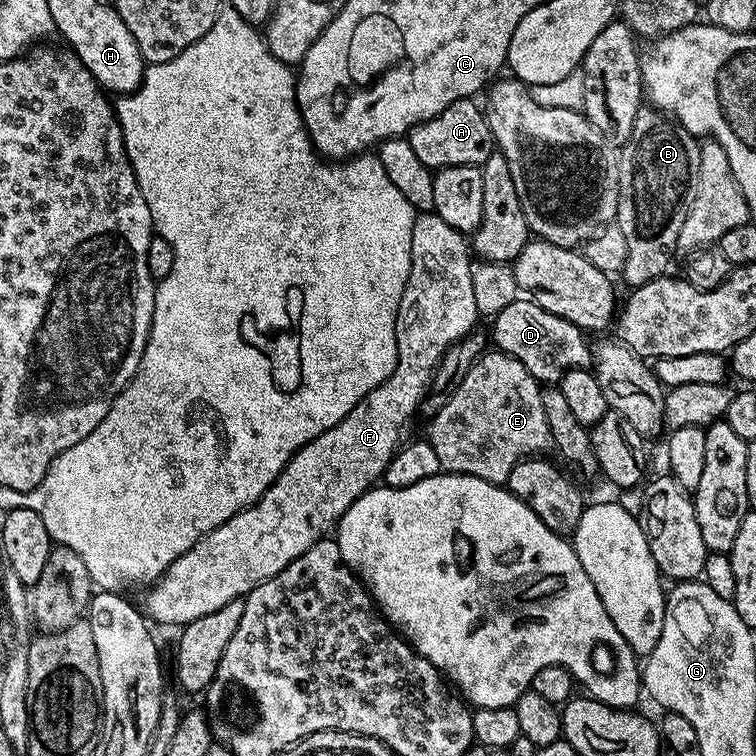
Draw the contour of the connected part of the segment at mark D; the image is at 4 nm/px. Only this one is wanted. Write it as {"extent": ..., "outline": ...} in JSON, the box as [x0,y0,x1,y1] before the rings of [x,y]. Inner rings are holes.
{"extent":[490,298,594,385],"outline":[[[518,298],[514,302],[510,302],[510,306],[506,306],[506,310],[491,317],[490,324],[492,324],[491,343],[493,340],[496,343],[493,345],[499,351],[518,358],[518,362],[522,362],[522,366],[526,366],[526,370],[530,370],[530,374],[534,379],[539,380],[541,385],[559,385],[560,379],[570,370],[588,368],[593,363],[594,348],[591,343],[588,345],[589,337],[584,329],[574,326],[566,318],[558,318],[558,314],[550,314],[550,310],[542,310],[542,306],[538,306],[530,299]]]}

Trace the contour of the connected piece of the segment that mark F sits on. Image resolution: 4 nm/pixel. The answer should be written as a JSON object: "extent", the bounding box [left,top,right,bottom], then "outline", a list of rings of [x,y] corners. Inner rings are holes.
{"extent":[142,214,478,626],"outline":[[[435,214],[417,215],[414,222],[414,230],[412,231],[410,274],[406,282],[406,290],[402,290],[402,302],[398,306],[398,314],[396,315],[397,354],[394,374],[390,374],[390,378],[386,378],[386,382],[382,382],[382,386],[370,390],[370,394],[366,394],[366,398],[362,398],[362,402],[358,402],[358,406],[354,406],[354,410],[350,410],[350,414],[346,414],[346,418],[342,418],[342,422],[338,422],[338,426],[327,428],[322,435],[311,440],[306,446],[302,446],[300,451],[295,452],[292,455],[292,461],[280,471],[278,478],[260,495],[260,499],[256,503],[246,510],[234,514],[234,518],[222,522],[222,526],[210,530],[210,534],[201,536],[198,542],[194,542],[194,546],[190,546],[190,550],[186,550],[186,554],[182,554],[160,575],[160,579],[145,591],[148,593],[144,596],[144,604],[142,603],[143,611],[146,613],[149,621],[155,622],[157,620],[160,624],[183,626],[194,622],[194,618],[206,618],[206,614],[214,614],[214,610],[222,610],[222,606],[226,606],[226,602],[234,602],[247,597],[248,593],[256,589],[262,582],[274,578],[282,570],[286,570],[286,566],[290,566],[290,562],[294,562],[302,554],[306,554],[306,550],[310,550],[310,546],[314,546],[319,540],[325,539],[335,529],[339,520],[344,517],[346,510],[350,510],[350,506],[354,501],[383,477],[386,466],[394,458],[394,454],[399,452],[402,447],[402,441],[405,439],[405,437],[403,438],[404,427],[411,422],[412,415],[414,417],[417,415],[420,403],[424,401],[425,396],[428,394],[428,387],[432,385],[432,379],[436,373],[437,366],[440,364],[440,359],[444,357],[446,350],[450,350],[459,340],[464,339],[469,332],[477,327],[478,313],[474,306],[474,290],[470,283],[470,270],[473,263],[473,257],[470,255],[470,244],[466,239],[465,233],[454,230],[454,226],[446,226],[446,222],[442,222],[442,218],[438,218]]]}

